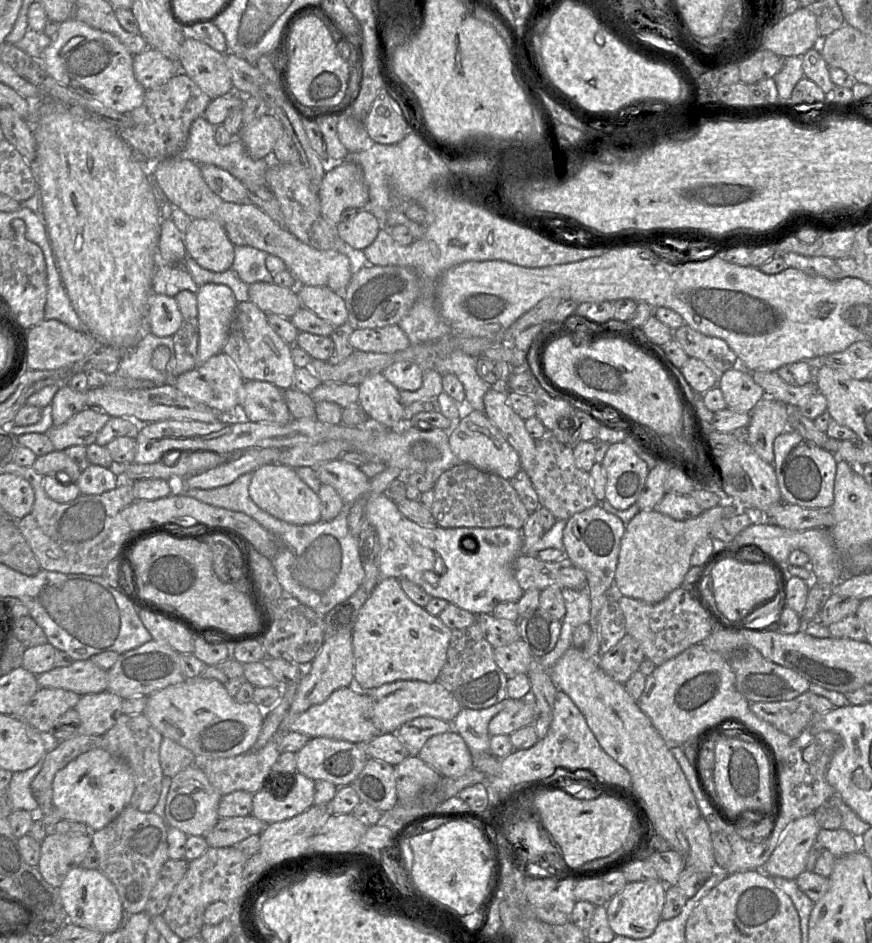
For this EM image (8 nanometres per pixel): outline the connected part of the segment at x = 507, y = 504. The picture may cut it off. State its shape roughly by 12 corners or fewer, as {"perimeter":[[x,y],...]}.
{"perimeter":[[457,463],[430,511],[442,528],[521,530],[530,514],[509,480]]}

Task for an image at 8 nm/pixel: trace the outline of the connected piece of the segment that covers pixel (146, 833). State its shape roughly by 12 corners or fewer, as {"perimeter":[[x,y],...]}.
{"perimeter":[[129,805],[90,833],[123,909],[145,911],[166,821]]}

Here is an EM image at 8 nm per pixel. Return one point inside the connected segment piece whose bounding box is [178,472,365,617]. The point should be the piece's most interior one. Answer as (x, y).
(319, 564)

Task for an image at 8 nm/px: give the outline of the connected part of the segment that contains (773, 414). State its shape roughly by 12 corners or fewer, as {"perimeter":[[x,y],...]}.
{"perimeter":[[766,396],[750,413],[746,440],[768,463],[789,428],[789,407]]}

